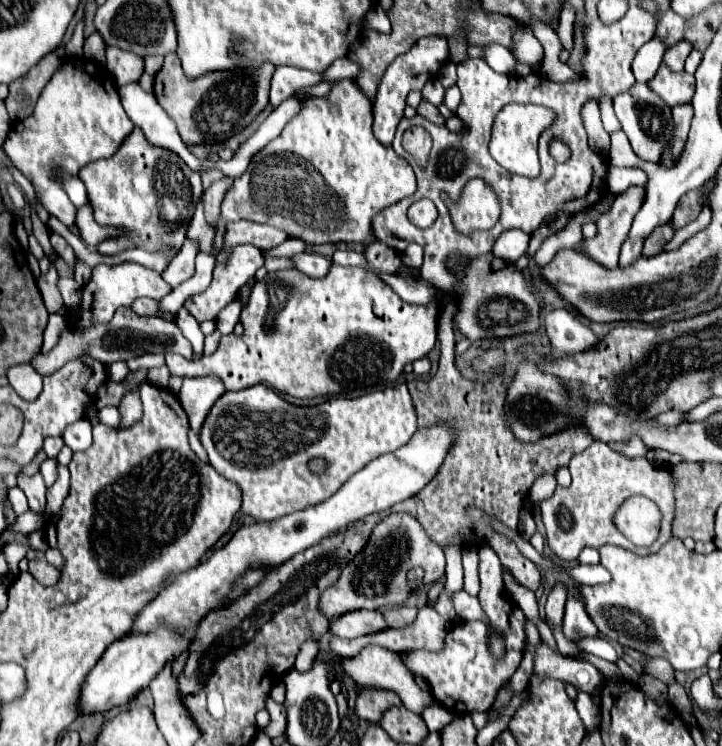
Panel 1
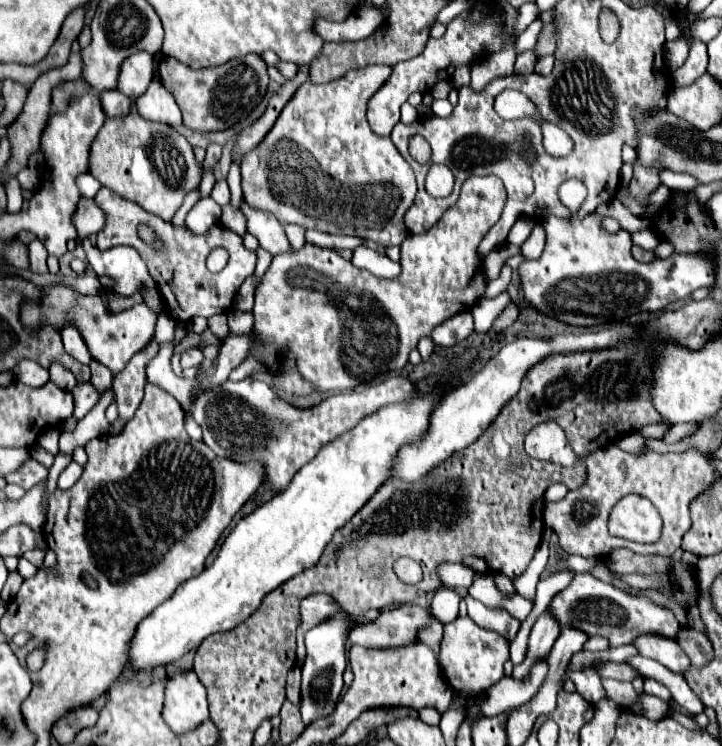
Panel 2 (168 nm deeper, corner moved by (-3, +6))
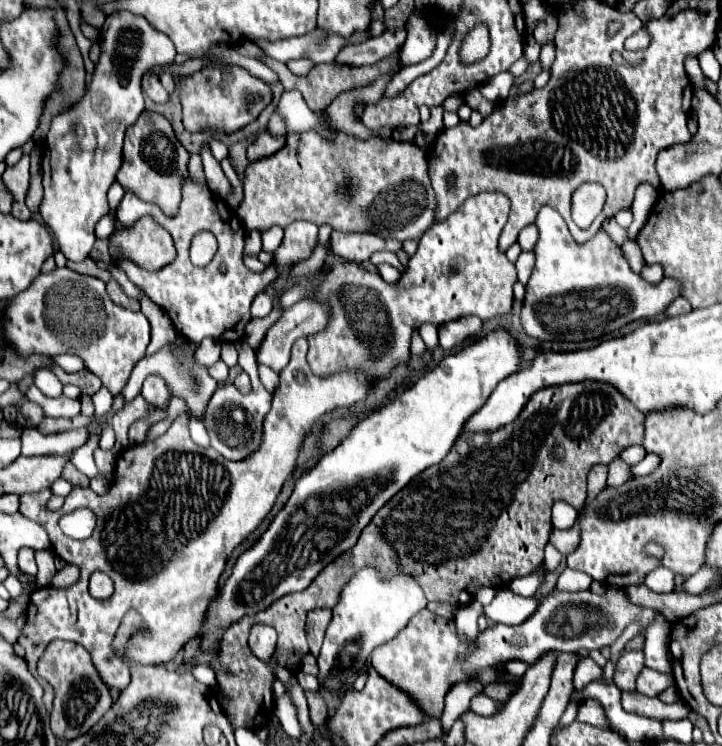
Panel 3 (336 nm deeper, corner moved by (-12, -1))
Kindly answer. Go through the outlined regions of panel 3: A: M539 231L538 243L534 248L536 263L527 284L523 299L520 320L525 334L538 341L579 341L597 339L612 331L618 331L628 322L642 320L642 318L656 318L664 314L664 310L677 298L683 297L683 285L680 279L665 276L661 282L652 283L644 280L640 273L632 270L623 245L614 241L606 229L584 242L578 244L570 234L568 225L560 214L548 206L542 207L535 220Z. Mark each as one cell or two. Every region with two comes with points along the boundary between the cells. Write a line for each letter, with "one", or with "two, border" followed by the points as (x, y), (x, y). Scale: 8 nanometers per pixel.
A: one

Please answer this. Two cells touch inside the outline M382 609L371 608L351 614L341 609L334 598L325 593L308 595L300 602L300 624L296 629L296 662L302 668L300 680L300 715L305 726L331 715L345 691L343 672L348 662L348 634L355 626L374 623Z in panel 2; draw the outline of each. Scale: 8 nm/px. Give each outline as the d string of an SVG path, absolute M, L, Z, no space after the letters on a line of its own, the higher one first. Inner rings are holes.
M325 593L308 595L300 602L300 624L296 629L296 662L302 666L306 658L305 634L319 623L324 623L336 611L340 611L339 604L334 598Z
M371 608L351 614L340 609L324 623L319 623L305 634L306 658L302 663L302 680L300 680L300 715L305 726L331 715L335 704L345 691L343 672L348 662L350 640L348 634L355 626L374 623L382 609Z

